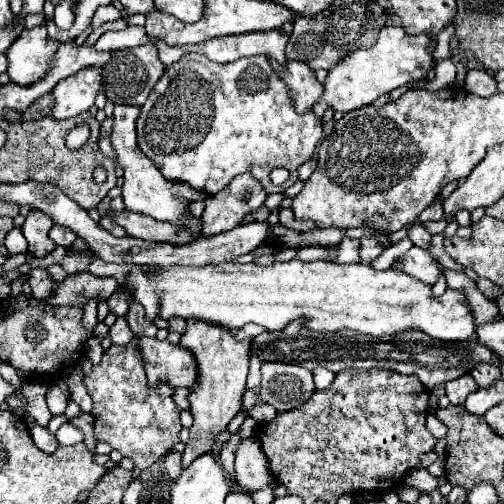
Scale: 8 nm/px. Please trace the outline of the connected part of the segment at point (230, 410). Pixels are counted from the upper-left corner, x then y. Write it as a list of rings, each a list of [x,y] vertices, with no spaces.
[[[188,318],[186,332],[180,340],[180,346],[192,350],[198,362],[198,382],[190,388],[190,412],[194,416],[194,424],[190,428],[190,438],[186,442],[186,450],[182,454],[182,464],[190,464],[194,458],[208,454],[216,436],[228,428],[230,420],[238,414],[242,404],[242,394],[246,388],[248,376],[248,352],[250,338],[236,340],[228,328],[210,324],[204,320]]]

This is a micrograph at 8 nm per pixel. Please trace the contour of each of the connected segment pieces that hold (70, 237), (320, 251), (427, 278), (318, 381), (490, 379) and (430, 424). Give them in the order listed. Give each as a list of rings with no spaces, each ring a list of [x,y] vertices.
[[[54,224],[52,230],[50,230],[50,238],[56,242],[56,246],[70,248],[78,236],[76,236],[76,232],[68,230],[66,226],[58,226],[58,224]]]
[[[306,246],[306,248],[300,248],[298,254],[296,254],[296,260],[302,260],[302,262],[314,262],[314,260],[324,260],[328,256],[330,248],[326,246]]]
[[[412,246],[412,248],[402,256],[402,260],[404,260],[402,272],[410,274],[412,278],[416,278],[416,280],[420,280],[420,282],[424,282],[424,284],[434,286],[436,280],[442,276],[440,264],[438,264],[426,250],[422,250],[422,248],[418,248],[418,246]]]
[[[316,368],[316,370],[312,370],[312,374],[314,374],[316,390],[324,390],[324,388],[328,388],[328,386],[332,384],[332,380],[334,380],[334,372],[328,370],[328,368]]]
[[[478,364],[476,370],[470,372],[470,376],[476,380],[476,384],[480,388],[488,388],[496,380],[500,380],[500,368],[498,366],[490,366],[490,364]]]
[[[435,414],[427,415],[426,427],[432,432],[433,436],[436,436],[436,438],[444,438],[444,436],[446,436],[446,428],[444,428],[444,424],[438,420]]]

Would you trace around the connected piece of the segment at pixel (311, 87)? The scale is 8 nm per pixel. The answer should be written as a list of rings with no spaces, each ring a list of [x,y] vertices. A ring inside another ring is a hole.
[[[270,60],[272,68],[280,74],[280,78],[288,84],[294,106],[298,112],[306,112],[322,94],[322,84],[316,80],[314,72],[296,60],[288,60],[286,66],[280,66],[276,60]]]

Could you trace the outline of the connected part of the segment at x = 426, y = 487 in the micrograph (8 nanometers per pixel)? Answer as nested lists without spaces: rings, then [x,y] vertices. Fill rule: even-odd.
[[[412,470],[404,478],[404,482],[408,482],[412,488],[416,488],[420,492],[426,492],[426,494],[430,494],[432,490],[438,488],[438,480],[428,470]]]

